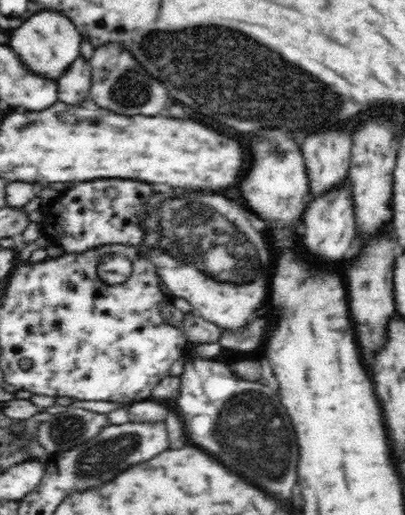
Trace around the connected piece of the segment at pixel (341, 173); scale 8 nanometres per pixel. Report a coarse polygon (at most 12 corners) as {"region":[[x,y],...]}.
{"region":[[315,132],[301,148],[312,199],[348,178],[351,136]]}

